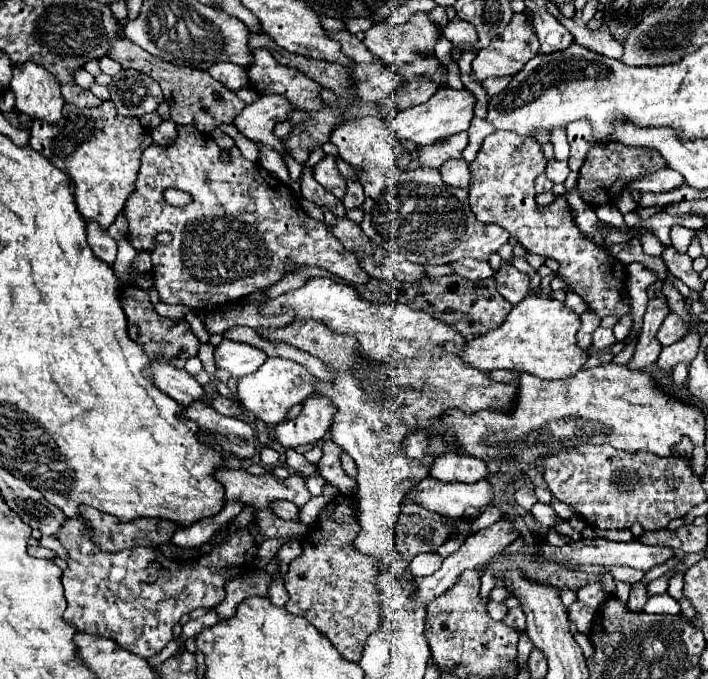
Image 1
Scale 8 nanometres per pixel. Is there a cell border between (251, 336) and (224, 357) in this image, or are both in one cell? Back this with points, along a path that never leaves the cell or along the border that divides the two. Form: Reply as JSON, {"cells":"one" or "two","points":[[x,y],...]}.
{"cells":"two","points":[[225,338],[230,338],[235,342],[247,343],[255,347]]}

